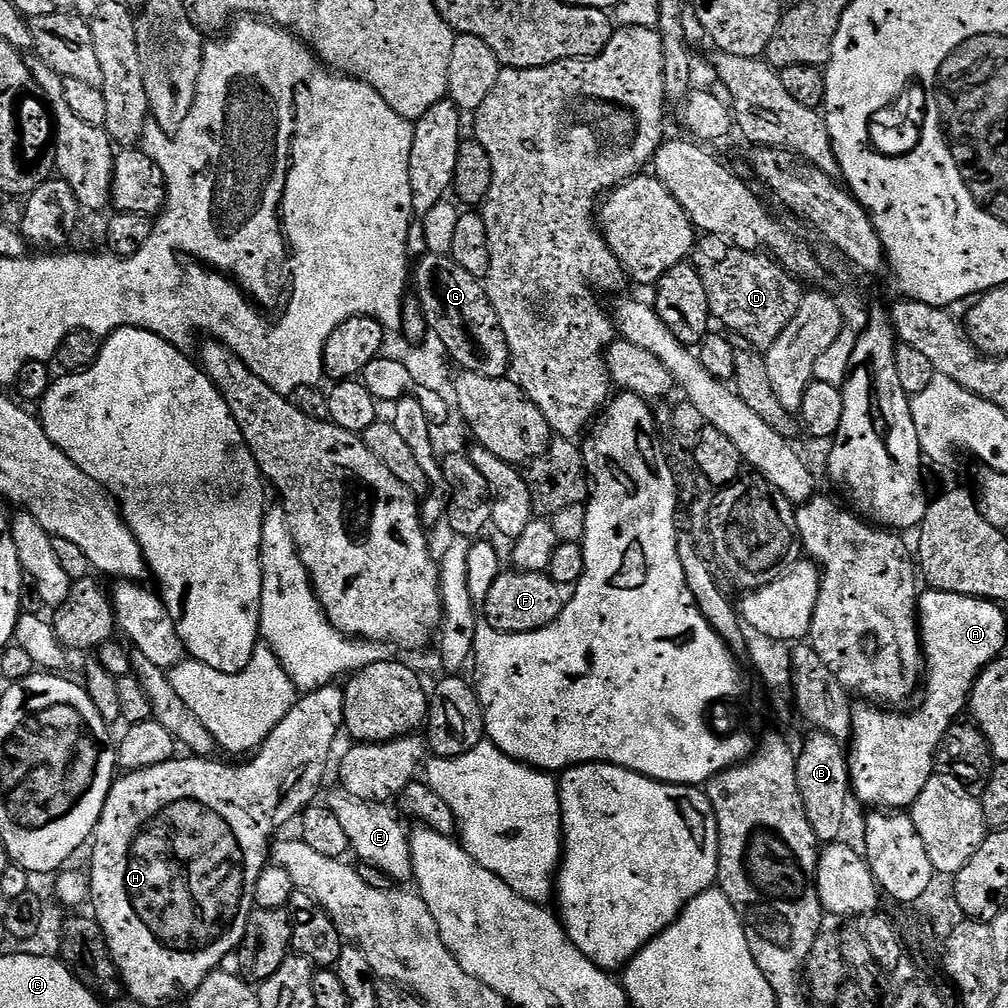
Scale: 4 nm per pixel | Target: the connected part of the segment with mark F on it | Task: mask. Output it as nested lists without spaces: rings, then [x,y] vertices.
[[[501,571],[500,577],[494,582],[490,594],[486,597],[482,616],[487,627],[493,632],[526,634],[537,632],[554,623],[562,614],[566,603],[566,596],[561,586],[543,572],[511,571]]]

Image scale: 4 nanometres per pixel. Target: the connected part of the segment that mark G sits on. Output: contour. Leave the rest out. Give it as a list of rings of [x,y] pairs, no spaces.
[[[428,253],[417,261],[412,280],[428,329],[442,339],[449,359],[465,372],[503,379],[511,365],[509,344],[481,279],[462,269],[451,257]]]

